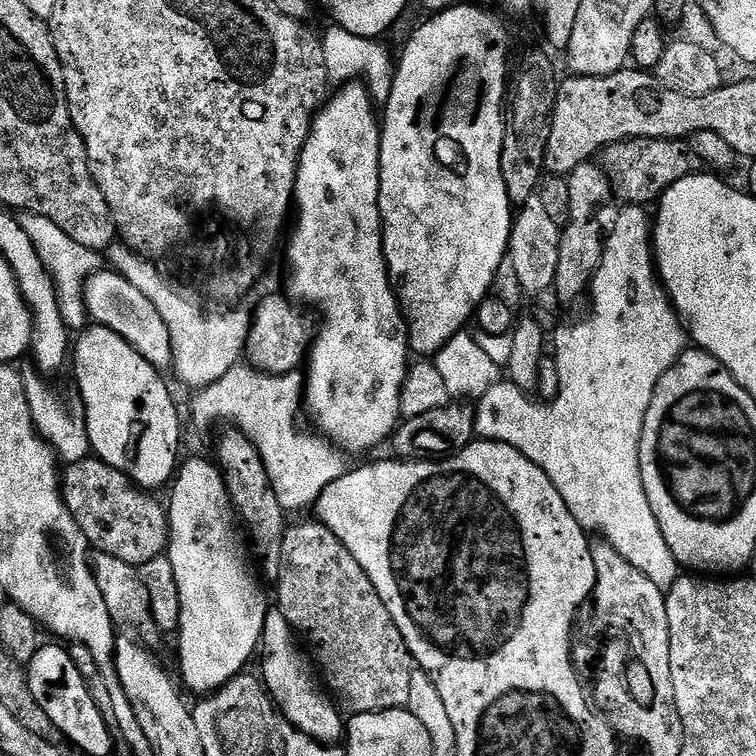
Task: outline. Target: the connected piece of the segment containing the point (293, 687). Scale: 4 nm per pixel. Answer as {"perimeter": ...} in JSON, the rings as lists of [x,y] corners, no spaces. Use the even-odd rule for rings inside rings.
{"perimeter":[[[279,610],[269,611],[264,623],[262,656],[263,652],[262,683],[268,689],[283,717],[287,721],[289,719],[297,731],[312,736],[322,744],[331,745],[333,742],[339,741],[346,732],[345,717],[326,691],[321,677],[318,675],[309,653],[302,647],[297,633],[292,631],[290,622],[286,622],[286,618]],[[339,736],[340,739],[338,739]]]}

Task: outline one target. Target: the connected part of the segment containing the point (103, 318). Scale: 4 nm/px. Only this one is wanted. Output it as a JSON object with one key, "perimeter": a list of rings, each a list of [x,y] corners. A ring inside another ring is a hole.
{"perimeter":[[[101,270],[83,281],[82,288],[84,300],[88,303],[88,312],[96,319],[93,321],[99,327],[114,330],[116,334],[126,338],[126,342],[130,342],[130,346],[134,346],[134,350],[138,350],[138,354],[142,354],[158,370],[173,367],[170,333],[166,323],[158,314],[153,302],[150,302],[133,283],[128,282],[116,271]]]}

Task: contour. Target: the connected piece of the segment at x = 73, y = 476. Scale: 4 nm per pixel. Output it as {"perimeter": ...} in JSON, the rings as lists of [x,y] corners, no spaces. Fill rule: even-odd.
{"perimeter":[[[99,458],[79,460],[67,465],[62,472],[62,491],[64,501],[78,526],[86,534],[89,545],[93,549],[106,552],[114,558],[122,558],[122,562],[142,566],[156,556],[165,555],[168,547],[168,513],[165,505],[155,500],[155,495],[145,489],[136,487],[132,479],[124,472]]]}

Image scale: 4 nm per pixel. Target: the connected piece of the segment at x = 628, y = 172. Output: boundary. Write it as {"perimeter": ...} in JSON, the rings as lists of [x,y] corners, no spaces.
{"perimeter":[[[685,139],[619,140],[609,145],[605,154],[613,192],[619,201],[632,206],[646,206],[650,201],[657,201],[674,182],[699,173],[704,166],[691,143]]]}

